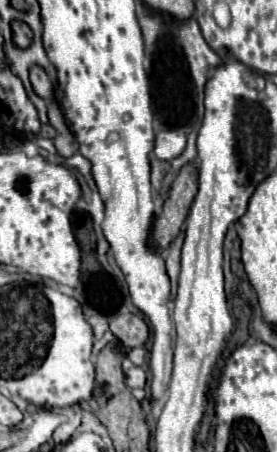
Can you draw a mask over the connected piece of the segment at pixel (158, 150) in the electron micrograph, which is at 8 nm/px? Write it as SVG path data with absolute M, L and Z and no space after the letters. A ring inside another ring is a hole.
M164 130L156 136L154 142L154 156L170 162L174 158L178 158L186 148L186 134L180 130Z

